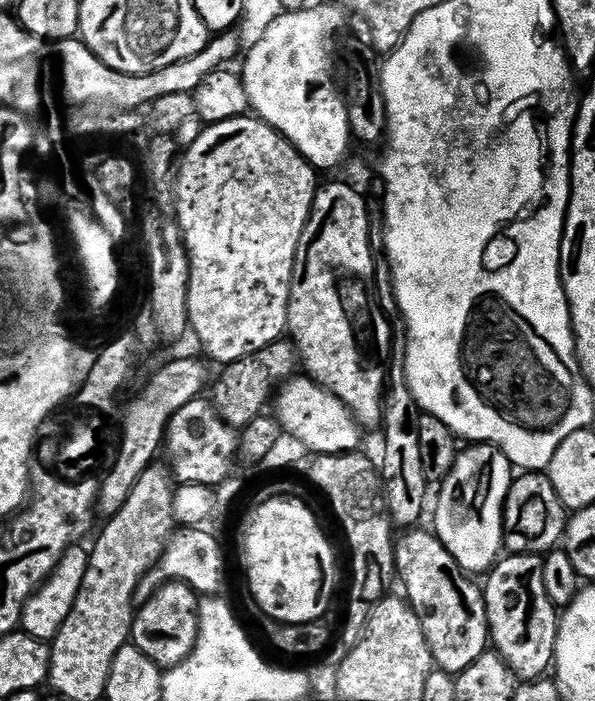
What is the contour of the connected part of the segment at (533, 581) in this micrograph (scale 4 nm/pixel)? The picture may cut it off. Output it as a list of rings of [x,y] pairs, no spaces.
[[[535,552],[504,554],[488,568],[485,580],[484,605],[490,644],[524,682],[535,682],[553,667],[556,655],[558,608],[542,586],[542,559]]]

